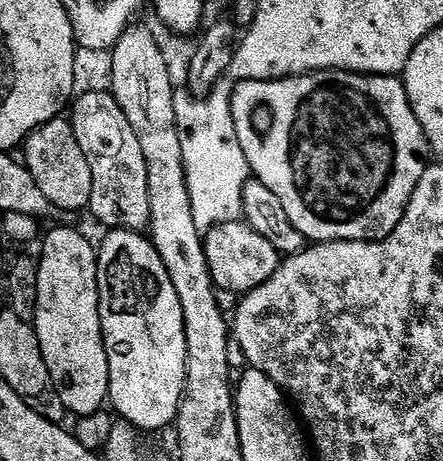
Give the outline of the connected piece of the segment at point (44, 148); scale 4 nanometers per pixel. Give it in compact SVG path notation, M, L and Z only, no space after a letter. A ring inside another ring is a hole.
M63 117L52 119L28 137L25 164L55 209L79 211L90 204L91 196L95 194L95 181L91 162L77 141L75 128L65 120Z

